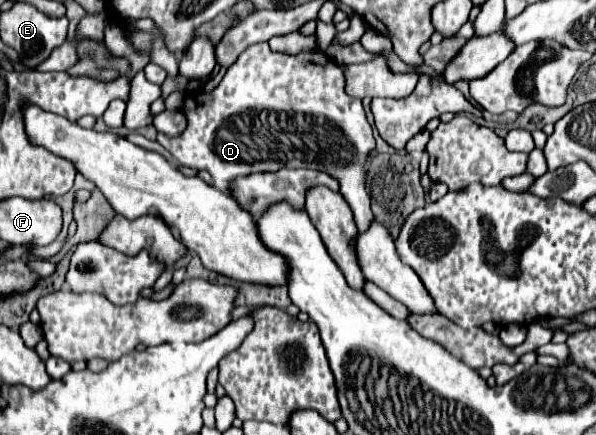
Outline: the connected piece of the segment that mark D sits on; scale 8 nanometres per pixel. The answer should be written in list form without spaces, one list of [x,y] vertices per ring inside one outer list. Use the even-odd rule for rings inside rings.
[[[259,42],[249,46],[233,66],[225,72],[223,80],[213,92],[191,92],[185,96],[183,114],[187,116],[187,130],[177,138],[157,133],[156,140],[163,147],[169,144],[169,152],[183,166],[195,170],[207,170],[213,176],[217,188],[225,190],[229,182],[239,176],[247,176],[253,172],[275,172],[285,166],[289,168],[313,168],[327,172],[337,178],[341,184],[341,194],[351,206],[355,214],[355,222],[361,232],[375,222],[373,212],[369,208],[369,194],[365,190],[365,158],[367,152],[375,148],[375,138],[371,126],[365,118],[365,110],[359,98],[351,98],[345,94],[345,80],[339,66],[329,60],[325,54],[303,52],[297,56],[273,52],[267,42]]]

